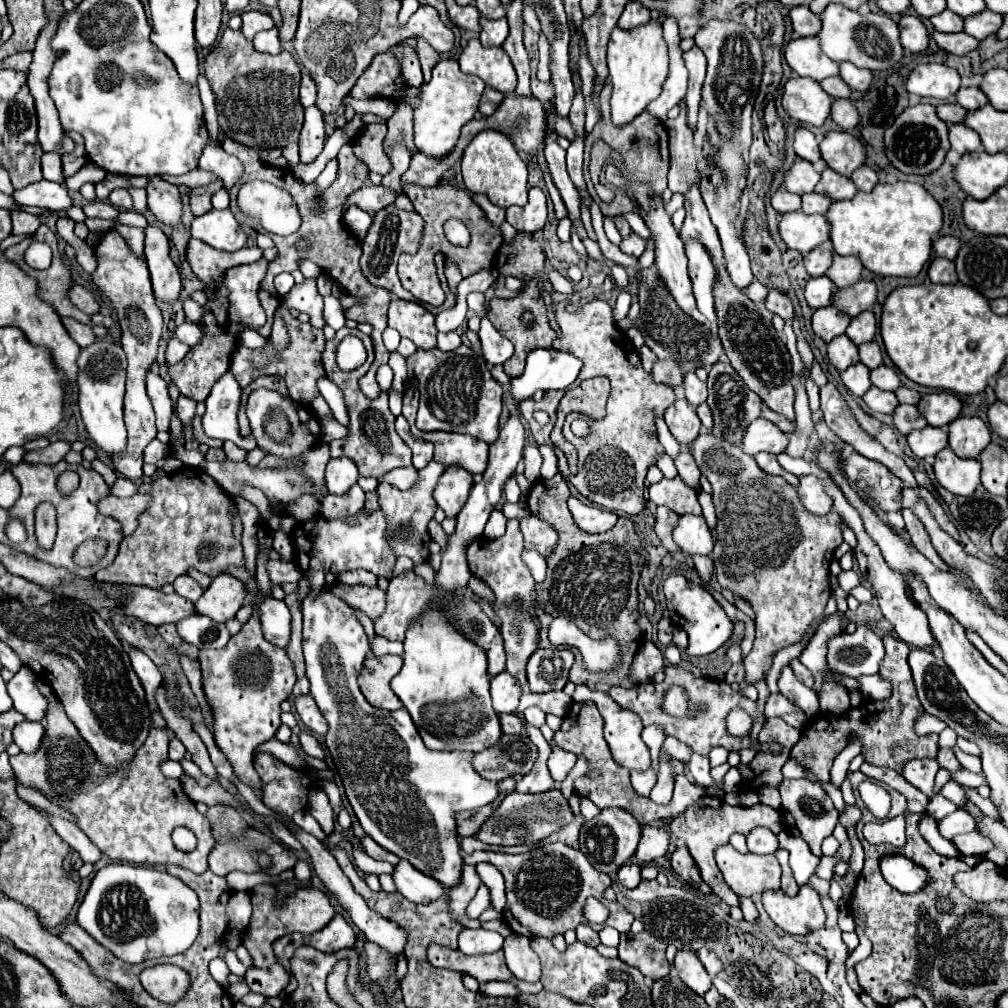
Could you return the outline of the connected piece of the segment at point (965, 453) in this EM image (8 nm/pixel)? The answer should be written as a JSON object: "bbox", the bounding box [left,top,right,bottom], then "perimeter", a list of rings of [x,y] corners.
{"bbox":[949,418,991,458],"perimeter":[[[957,418],[949,424],[949,448],[959,458],[977,458],[991,442],[991,432],[981,418]]]}

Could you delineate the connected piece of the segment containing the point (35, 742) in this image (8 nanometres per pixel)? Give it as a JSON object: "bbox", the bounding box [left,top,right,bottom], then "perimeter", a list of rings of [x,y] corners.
{"bbox":[13,720,43,752],"perimeter":[[[23,720],[13,728],[13,742],[23,750],[23,752],[35,752],[39,748],[41,738],[43,738],[43,724],[41,722],[29,722]]]}

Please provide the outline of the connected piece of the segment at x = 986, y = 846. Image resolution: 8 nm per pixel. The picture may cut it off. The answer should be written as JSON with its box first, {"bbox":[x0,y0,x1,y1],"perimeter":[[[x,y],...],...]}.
{"bbox":[952,830,993,856],"perimeter":[[[977,830],[968,834],[961,834],[953,837],[952,842],[957,846],[957,850],[962,855],[984,856],[993,848],[993,842],[987,840],[983,834],[979,834]]]}

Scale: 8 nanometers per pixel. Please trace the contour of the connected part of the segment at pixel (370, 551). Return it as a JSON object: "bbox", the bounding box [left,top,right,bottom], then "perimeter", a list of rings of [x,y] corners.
{"bbox":[291,512,499,890],"perimeter":[[[373,512],[373,514],[355,514],[349,518],[335,518],[335,520],[327,520],[315,514],[299,528],[293,530],[291,536],[297,548],[295,560],[311,582],[311,592],[303,600],[303,654],[305,654],[307,678],[311,682],[311,696],[315,698],[321,714],[329,724],[325,746],[333,756],[337,772],[343,780],[347,798],[367,836],[371,836],[385,850],[397,854],[399,858],[409,860],[419,872],[435,878],[445,890],[451,890],[455,888],[455,884],[459,884],[461,870],[463,870],[455,812],[477,810],[481,806],[491,804],[499,796],[499,788],[497,788],[497,782],[489,782],[477,774],[477,770],[473,768],[473,756],[475,756],[473,752],[429,750],[423,744],[405,708],[395,712],[379,710],[365,700],[365,696],[357,686],[357,676],[363,668],[363,660],[369,650],[369,640],[363,626],[353,616],[353,610],[347,606],[347,602],[343,602],[343,598],[335,596],[331,590],[337,582],[337,576],[345,570],[365,568],[377,576],[385,576],[385,578],[389,576],[395,564],[395,554],[391,552],[391,548],[387,548],[385,528],[387,528],[387,520],[383,512]]]}

